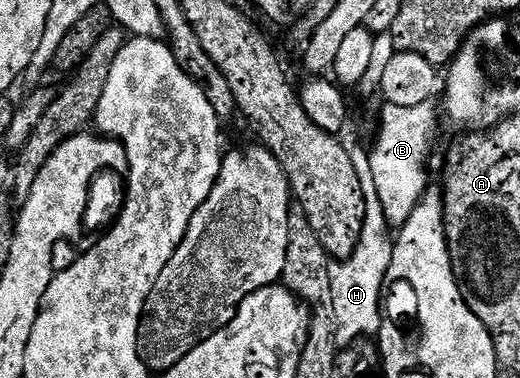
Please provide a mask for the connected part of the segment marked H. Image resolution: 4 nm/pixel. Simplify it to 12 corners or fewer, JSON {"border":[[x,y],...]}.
{"border":[[352,126],[339,134],[364,195],[350,260],[330,258],[338,348],[383,327],[393,233]]}

